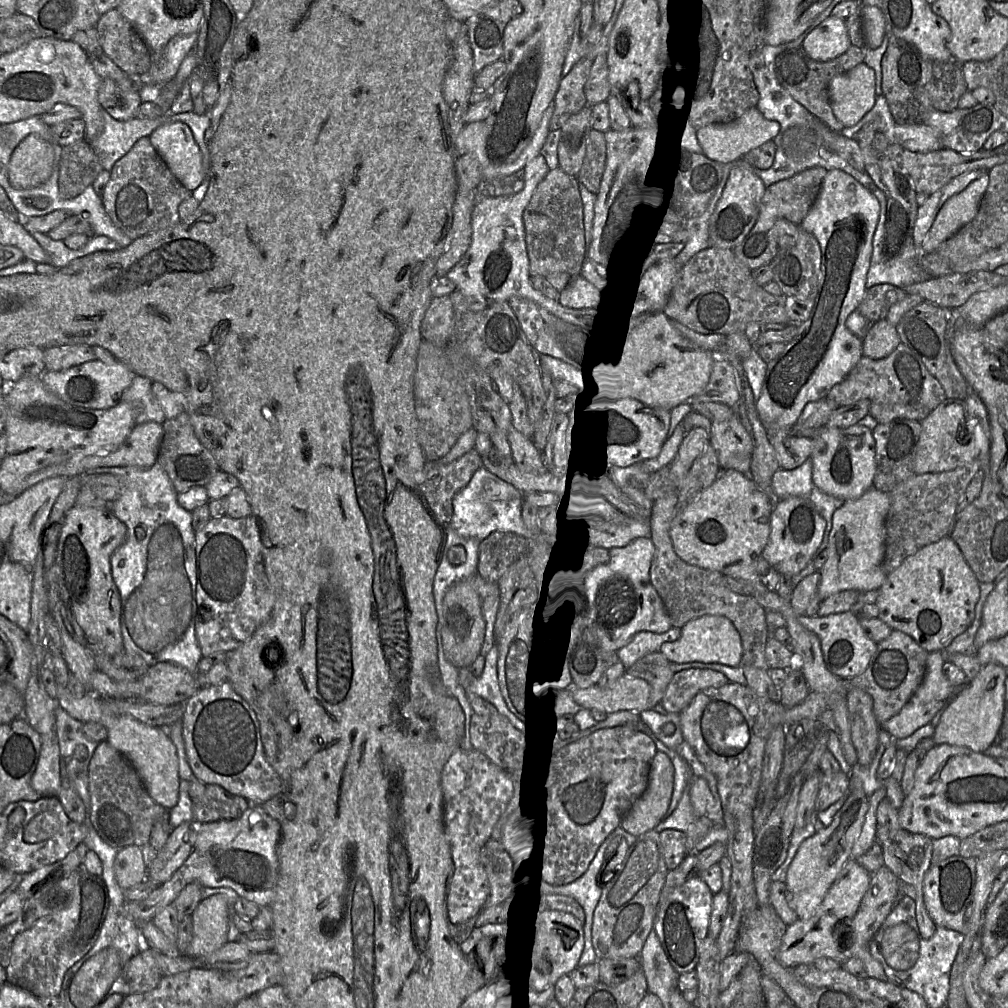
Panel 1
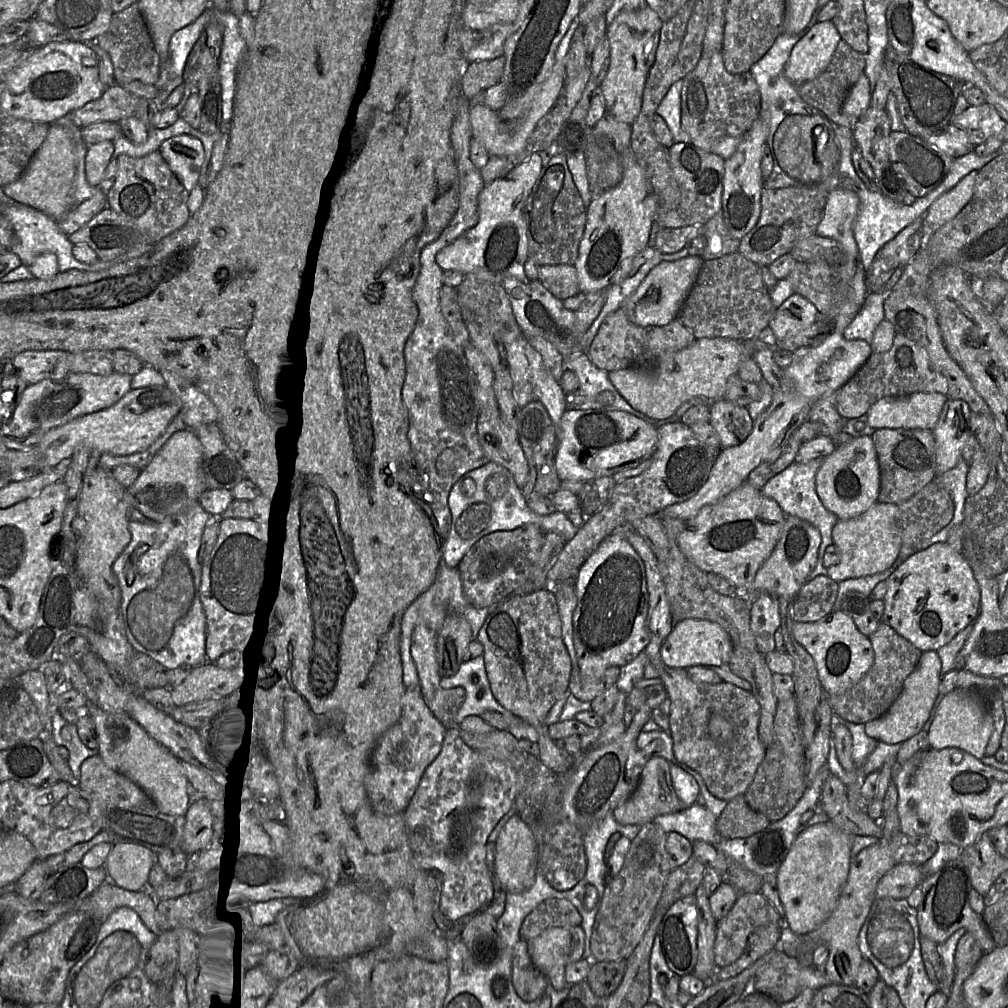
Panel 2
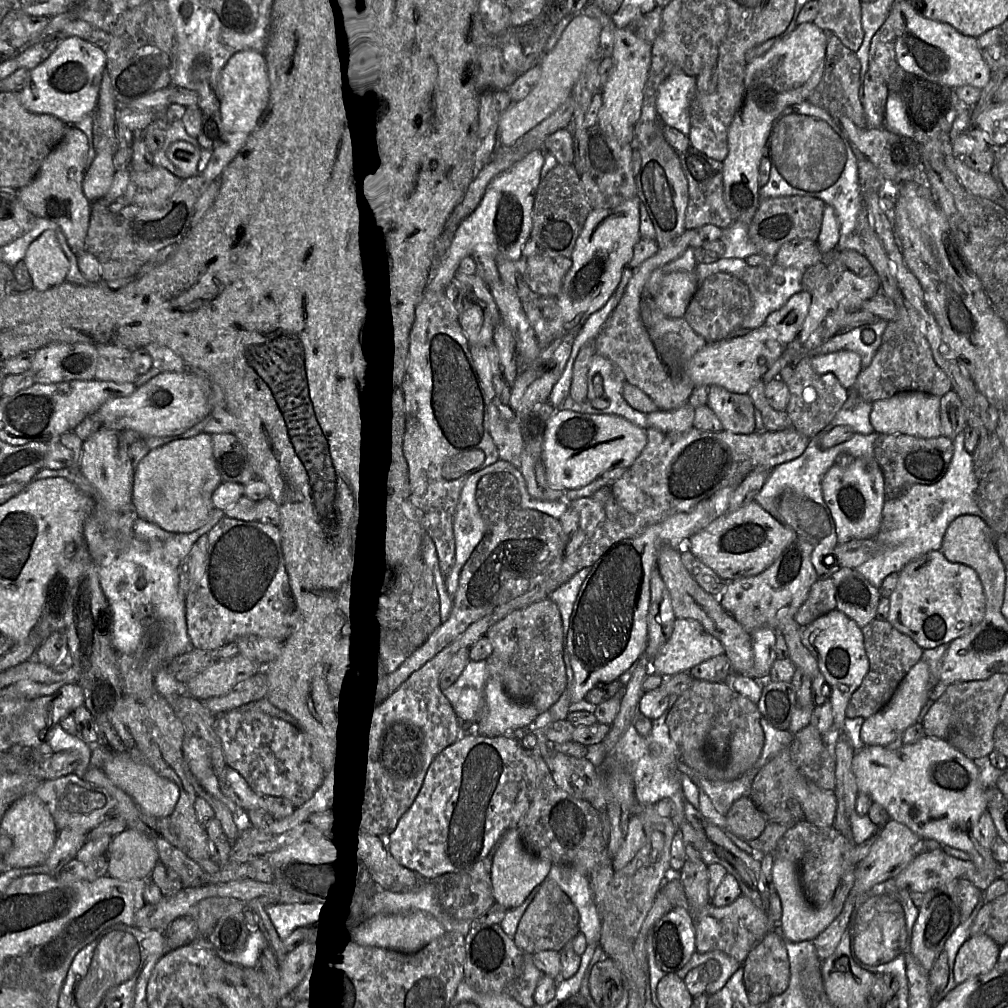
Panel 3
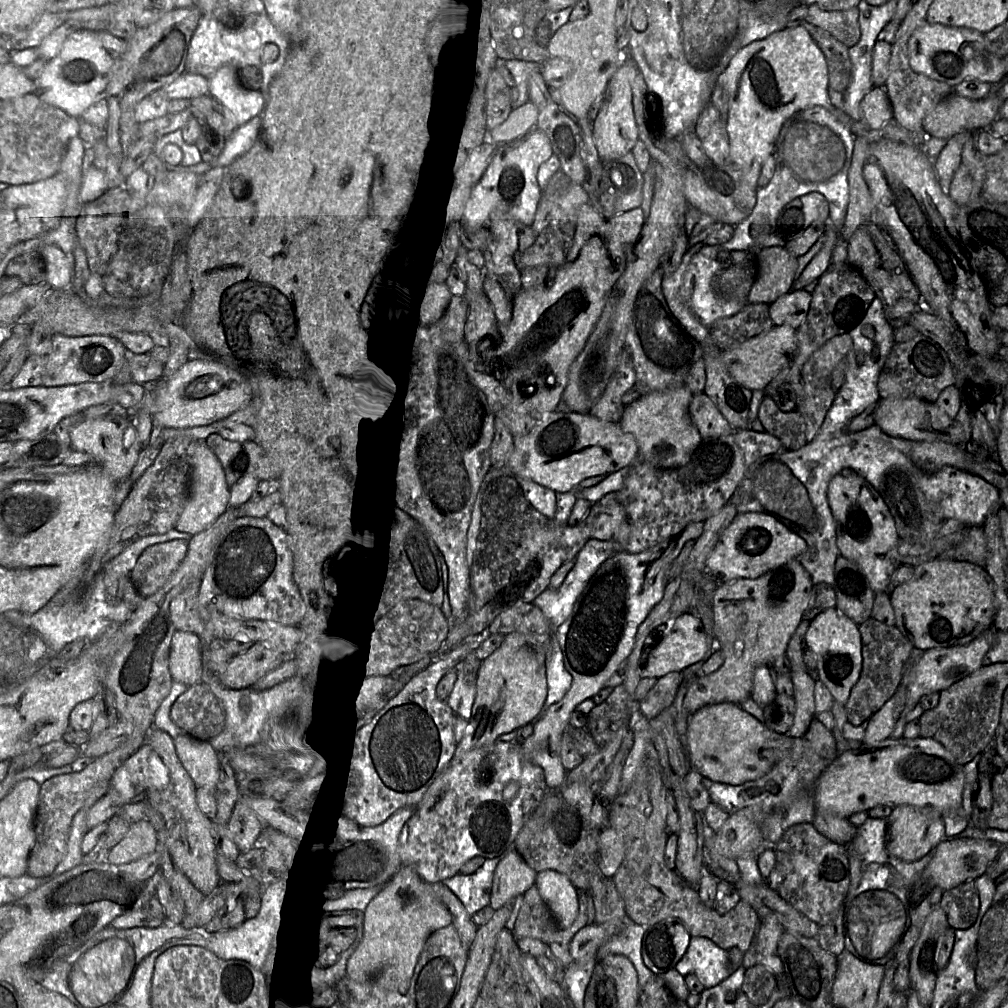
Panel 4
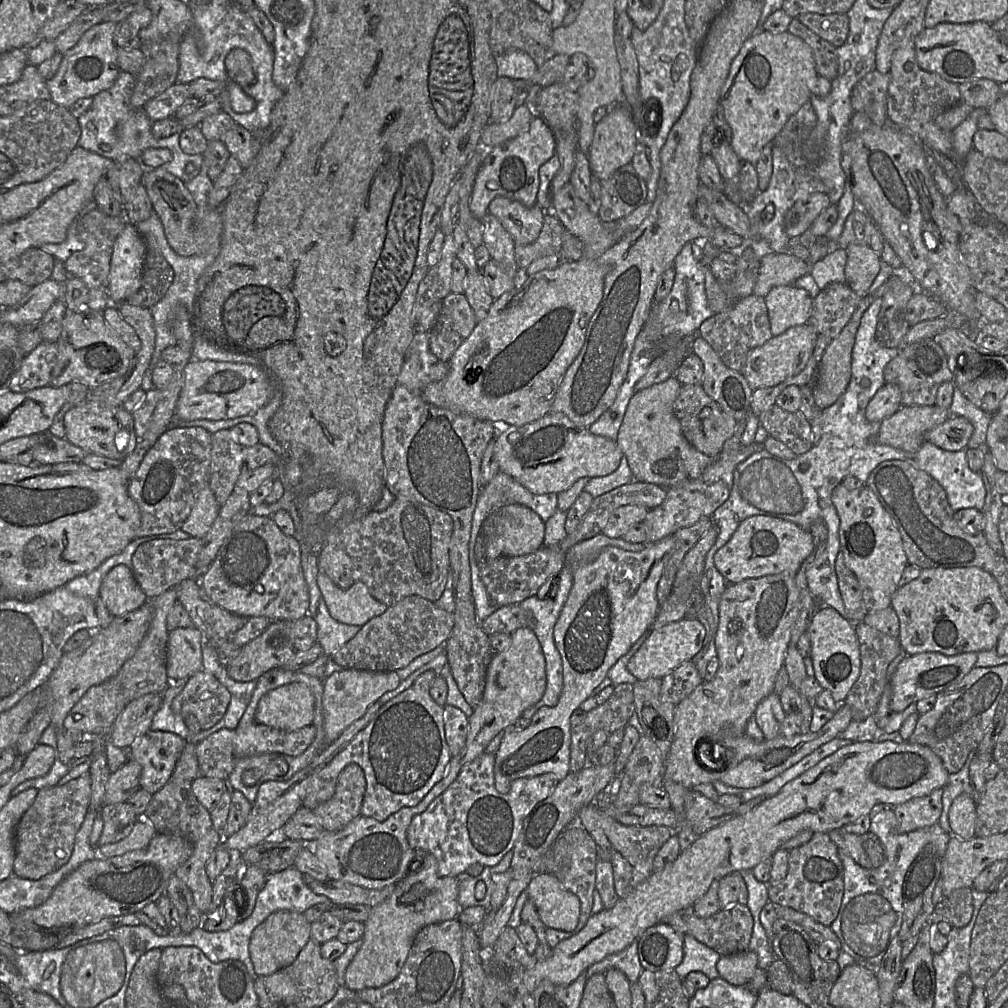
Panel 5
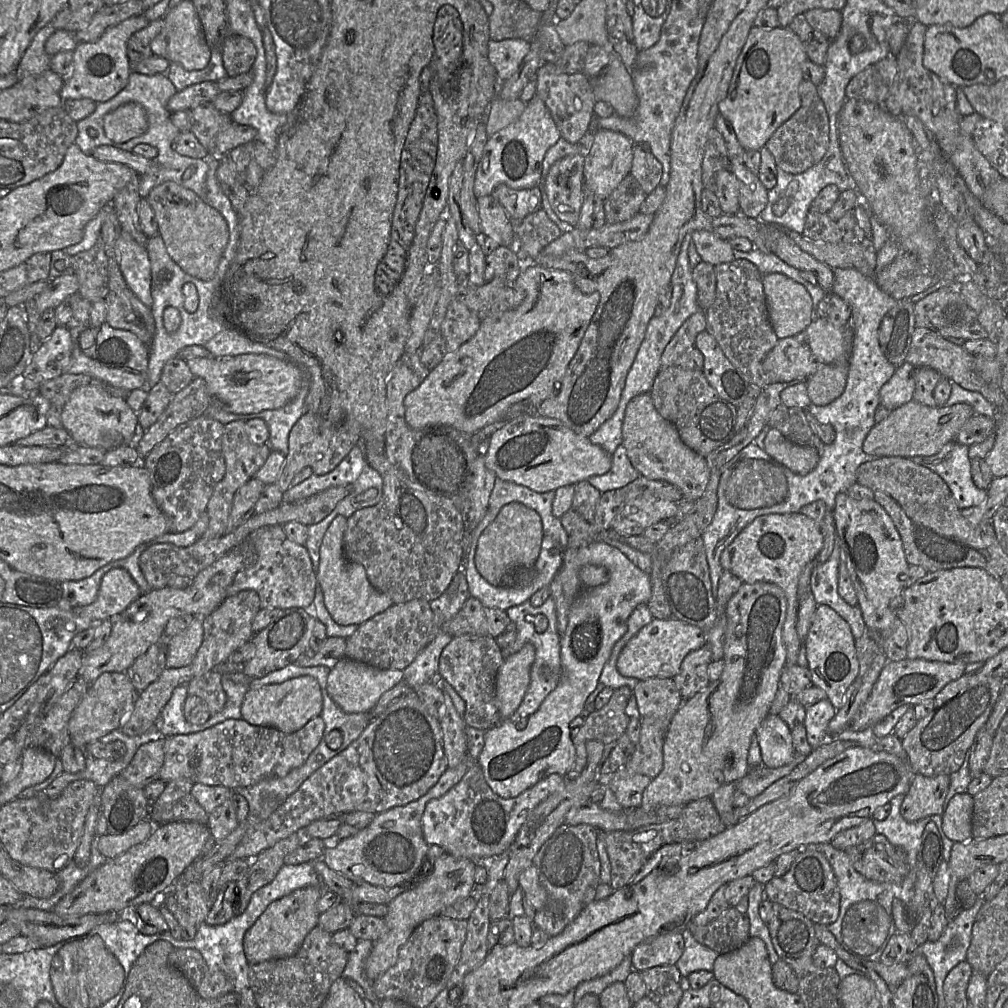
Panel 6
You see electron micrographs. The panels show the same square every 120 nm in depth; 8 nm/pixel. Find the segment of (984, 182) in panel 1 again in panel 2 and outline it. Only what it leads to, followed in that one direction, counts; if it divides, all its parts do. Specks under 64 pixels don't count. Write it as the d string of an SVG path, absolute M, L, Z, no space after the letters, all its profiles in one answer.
M978 171L970 172L925 211L922 245L970 202L974 194L977 175Z

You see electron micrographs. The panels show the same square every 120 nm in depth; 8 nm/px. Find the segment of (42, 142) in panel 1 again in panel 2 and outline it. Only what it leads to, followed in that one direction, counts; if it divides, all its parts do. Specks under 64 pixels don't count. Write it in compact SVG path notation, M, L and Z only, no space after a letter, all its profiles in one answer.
M52 125L22 175L4 186L3 191L14 201L38 210L58 223L77 206L74 203L76 171L76 158L69 133L60 125Z

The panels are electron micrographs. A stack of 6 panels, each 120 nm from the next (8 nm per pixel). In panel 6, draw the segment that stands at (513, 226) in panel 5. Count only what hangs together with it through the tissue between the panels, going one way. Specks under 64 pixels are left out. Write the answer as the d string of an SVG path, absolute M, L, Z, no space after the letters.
M500 184L492 195L513 222L521 222L527 215L542 208L540 187L512 189L505 184Z

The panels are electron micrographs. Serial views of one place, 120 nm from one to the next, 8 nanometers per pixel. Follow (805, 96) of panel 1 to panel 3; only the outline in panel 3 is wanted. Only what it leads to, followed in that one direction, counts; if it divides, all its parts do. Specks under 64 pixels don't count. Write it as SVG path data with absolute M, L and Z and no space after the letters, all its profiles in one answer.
M825 31L827 39L825 69L817 87L809 95L807 101L825 110L832 117L847 116L857 127L868 128L860 98L861 63L856 53L847 48L833 32Z

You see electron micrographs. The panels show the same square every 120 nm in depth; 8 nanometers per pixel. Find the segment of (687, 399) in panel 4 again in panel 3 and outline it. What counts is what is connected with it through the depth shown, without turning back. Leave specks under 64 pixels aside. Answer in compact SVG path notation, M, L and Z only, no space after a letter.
M689 404L674 409L646 414L648 428L656 428L666 433L684 433L693 427L695 409Z

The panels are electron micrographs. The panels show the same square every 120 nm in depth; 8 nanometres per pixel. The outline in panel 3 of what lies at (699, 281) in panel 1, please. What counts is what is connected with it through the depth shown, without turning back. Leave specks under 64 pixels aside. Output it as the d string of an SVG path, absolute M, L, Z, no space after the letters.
M718 272L708 276L697 288L684 314L691 328L707 342L730 338L752 310L748 286L737 277Z

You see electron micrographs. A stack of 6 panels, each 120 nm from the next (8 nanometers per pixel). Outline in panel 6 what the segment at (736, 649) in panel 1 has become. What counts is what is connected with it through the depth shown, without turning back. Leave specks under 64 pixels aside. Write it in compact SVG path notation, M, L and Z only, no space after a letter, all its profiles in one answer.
M653 618L621 650L616 667L624 677L645 680L653 677L674 678L684 658L705 644L706 632L681 620Z

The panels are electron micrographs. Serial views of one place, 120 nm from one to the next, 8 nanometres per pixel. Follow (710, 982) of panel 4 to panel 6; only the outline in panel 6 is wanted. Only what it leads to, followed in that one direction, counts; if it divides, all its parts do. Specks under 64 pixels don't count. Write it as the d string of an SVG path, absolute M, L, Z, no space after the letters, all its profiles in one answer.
M688 928L683 929L684 951L676 963L683 977L694 971L707 970L713 972L714 962L719 953L699 943Z

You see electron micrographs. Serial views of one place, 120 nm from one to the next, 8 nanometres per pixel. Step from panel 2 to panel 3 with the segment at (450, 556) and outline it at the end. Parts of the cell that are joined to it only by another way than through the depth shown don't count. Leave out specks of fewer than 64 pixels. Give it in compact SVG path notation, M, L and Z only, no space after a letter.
M499 459L492 465L469 476L461 491L453 521L455 559L452 568L446 575L447 590L452 599L458 587L462 567L486 533L487 522L482 512L496 512L504 502L515 498L519 498L518 505L520 508L537 510L555 519L560 519L568 509L568 504L565 500L541 501L531 497L527 491L526 482L521 470L507 461Z

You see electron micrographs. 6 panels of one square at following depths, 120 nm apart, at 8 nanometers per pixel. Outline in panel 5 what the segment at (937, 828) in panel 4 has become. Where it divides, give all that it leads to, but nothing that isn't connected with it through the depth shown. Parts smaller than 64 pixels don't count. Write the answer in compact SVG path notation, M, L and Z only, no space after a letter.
M943 788L927 796L917 797L894 807L896 833L909 833L938 823L942 813Z

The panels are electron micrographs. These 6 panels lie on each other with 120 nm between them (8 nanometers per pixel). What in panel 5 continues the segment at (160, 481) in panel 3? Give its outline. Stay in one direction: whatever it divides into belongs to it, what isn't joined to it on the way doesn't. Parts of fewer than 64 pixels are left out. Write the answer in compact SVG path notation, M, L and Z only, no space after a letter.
M206 485L199 493L189 517L180 530L188 533L191 538L202 539L211 529L220 509L214 493L209 485Z

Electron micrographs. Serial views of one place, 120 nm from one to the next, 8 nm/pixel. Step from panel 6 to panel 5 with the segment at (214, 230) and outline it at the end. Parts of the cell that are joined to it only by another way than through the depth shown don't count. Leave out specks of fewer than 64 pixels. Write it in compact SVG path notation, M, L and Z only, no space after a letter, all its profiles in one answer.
M162 167L146 169L142 176L152 209L159 217L166 240L176 254L184 257L206 254L209 243L203 229L195 227L196 203L185 184Z

